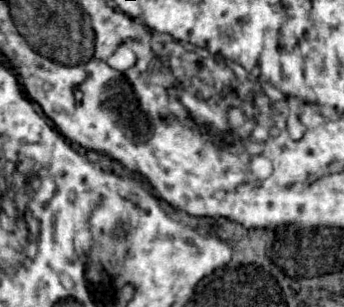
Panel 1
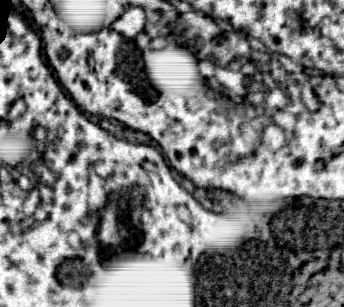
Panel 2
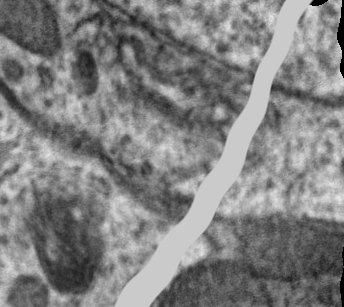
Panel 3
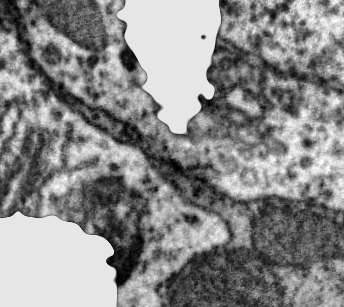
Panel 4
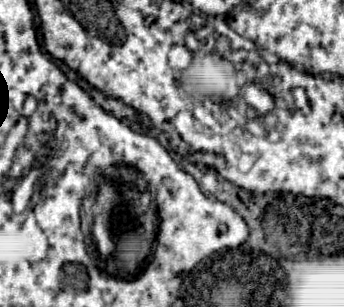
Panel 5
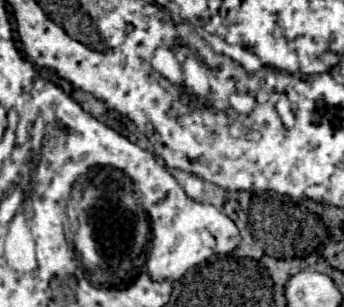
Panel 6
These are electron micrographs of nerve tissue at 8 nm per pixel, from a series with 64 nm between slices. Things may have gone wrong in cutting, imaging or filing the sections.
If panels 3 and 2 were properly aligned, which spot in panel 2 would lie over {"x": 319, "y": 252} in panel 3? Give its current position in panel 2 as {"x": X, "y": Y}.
{"x": 343, "y": 227}

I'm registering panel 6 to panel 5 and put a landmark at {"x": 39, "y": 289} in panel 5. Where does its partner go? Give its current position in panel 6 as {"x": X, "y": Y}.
{"x": 27, "y": 300}

